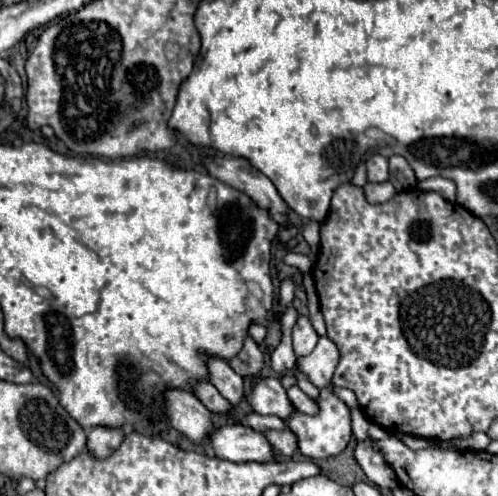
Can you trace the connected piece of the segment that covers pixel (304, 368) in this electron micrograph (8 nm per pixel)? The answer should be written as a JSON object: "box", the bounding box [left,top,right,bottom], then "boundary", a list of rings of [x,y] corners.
{"box":[297,337,339,389],"boundary":[[[321,337],[313,353],[307,357],[301,357],[297,361],[297,367],[315,387],[323,389],[331,383],[337,361],[339,361],[339,353],[335,343],[331,343],[327,337]]]}

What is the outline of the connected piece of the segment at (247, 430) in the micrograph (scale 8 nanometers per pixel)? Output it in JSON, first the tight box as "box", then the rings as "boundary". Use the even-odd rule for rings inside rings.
{"box":[209,423,277,463],"boundary":[[[229,423],[221,429],[215,429],[209,437],[211,447],[219,459],[227,461],[259,461],[267,463],[277,457],[275,449],[267,441],[267,437],[251,427]]]}

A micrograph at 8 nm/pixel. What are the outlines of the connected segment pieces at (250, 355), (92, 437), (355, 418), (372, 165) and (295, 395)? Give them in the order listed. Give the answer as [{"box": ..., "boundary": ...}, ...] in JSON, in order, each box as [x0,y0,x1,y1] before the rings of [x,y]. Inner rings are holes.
[{"box":[229,337,265,377],"boundary":[[[247,337],[245,341],[245,347],[243,351],[229,361],[231,369],[243,377],[259,377],[261,371],[263,371],[263,365],[265,365],[265,357],[261,353],[261,349],[257,347],[257,343]]]},{"box":[87,427,123,459],"boundary":[[[95,427],[87,433],[87,451],[95,459],[107,459],[123,441],[123,429]]]},{"box":[351,409,367,441],"boundary":[[[351,409],[351,421],[353,421],[353,435],[363,441],[367,439],[367,425],[365,425],[365,415],[361,415],[359,409]]]},{"box":[367,155,389,183],"boundary":[[[371,155],[367,159],[367,181],[371,183],[383,183],[389,181],[387,173],[387,159],[381,155]]]},{"box":[287,385,319,415],"boundary":[[[297,385],[291,387],[291,389],[287,389],[287,395],[289,395],[291,403],[293,403],[301,413],[305,413],[305,415],[317,415],[317,413],[319,413],[317,403],[315,403],[311,397],[307,397]]]}]

